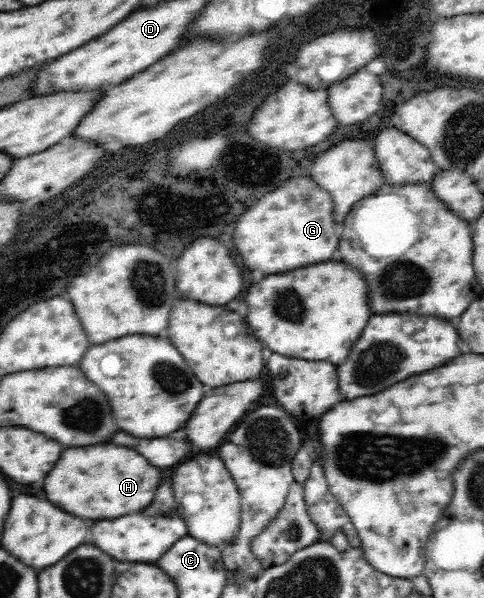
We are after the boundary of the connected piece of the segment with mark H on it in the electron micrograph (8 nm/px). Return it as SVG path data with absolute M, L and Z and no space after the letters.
M89 445L63 451L63 457L59 457L55 469L47 475L43 489L53 505L77 517L115 519L151 505L159 481L161 471L151 467L135 449L121 445Z

